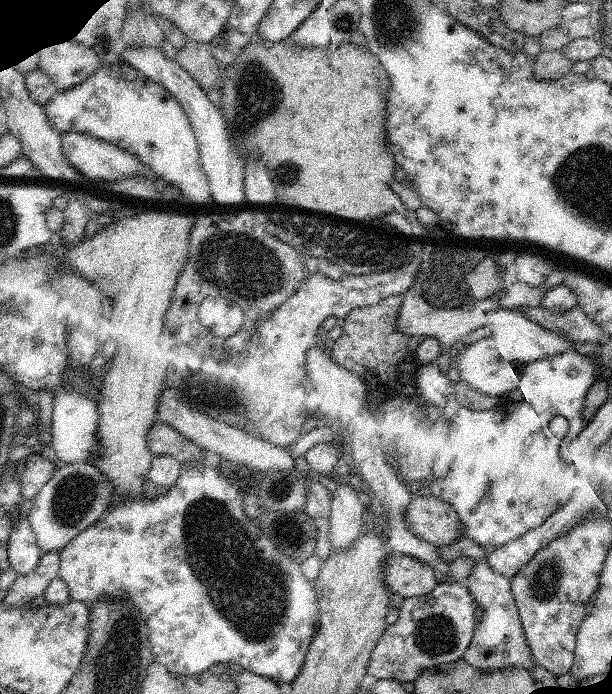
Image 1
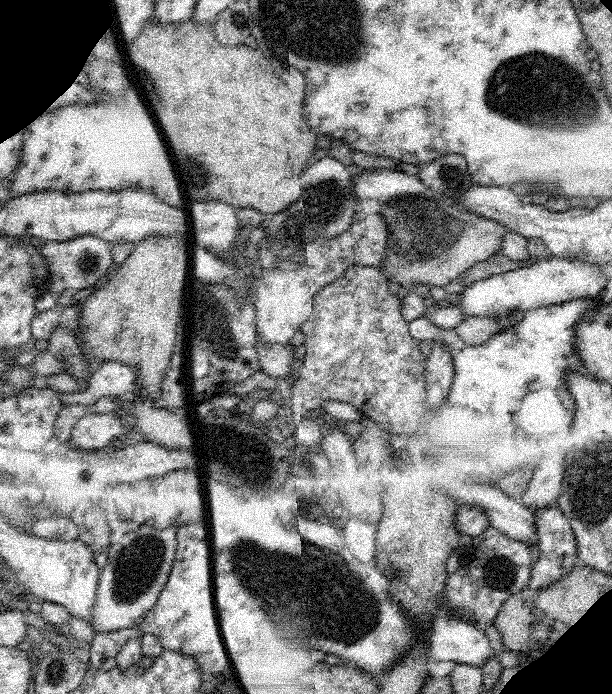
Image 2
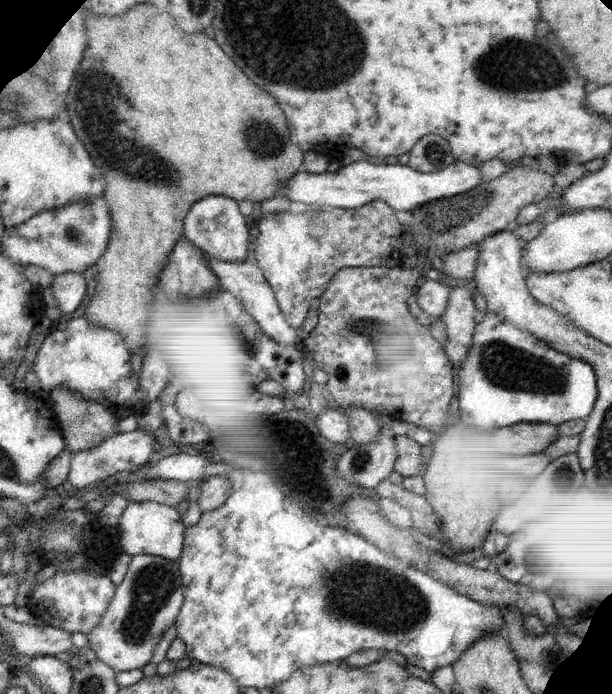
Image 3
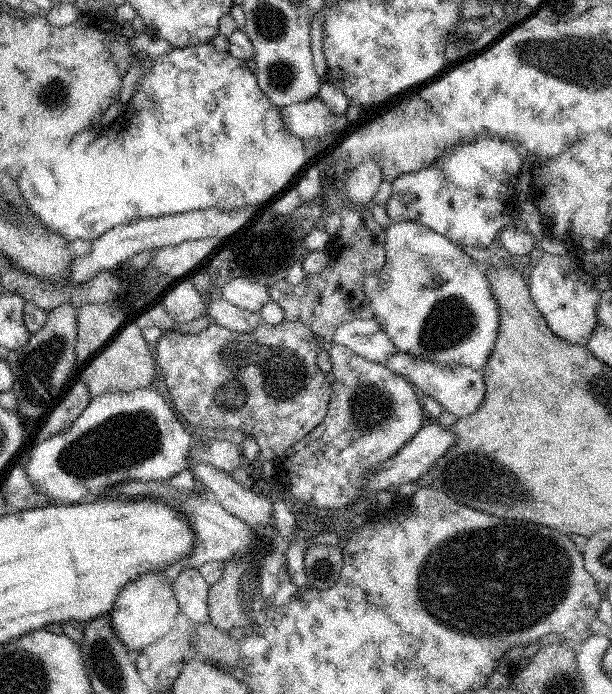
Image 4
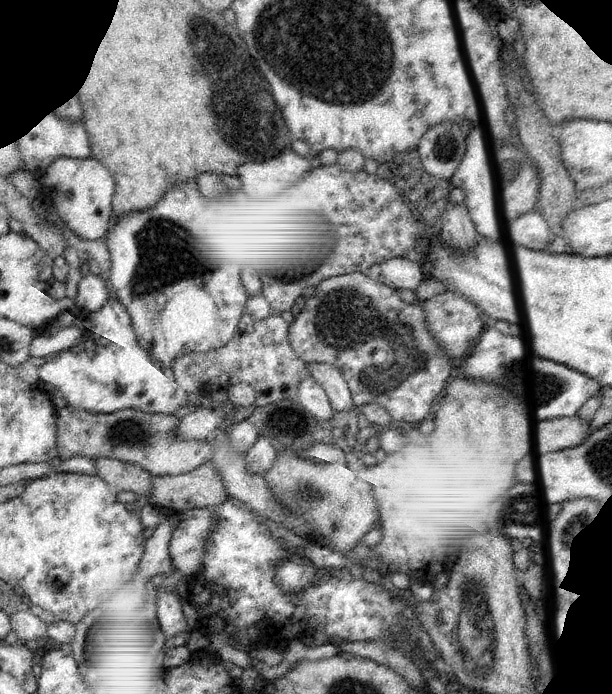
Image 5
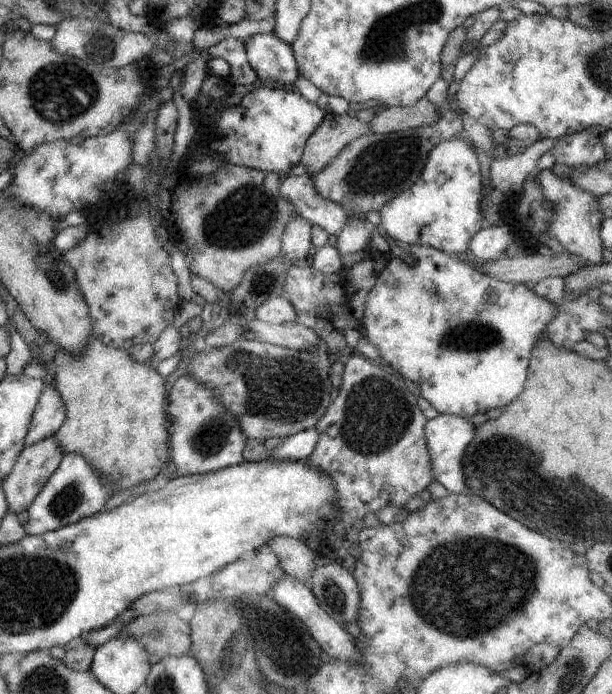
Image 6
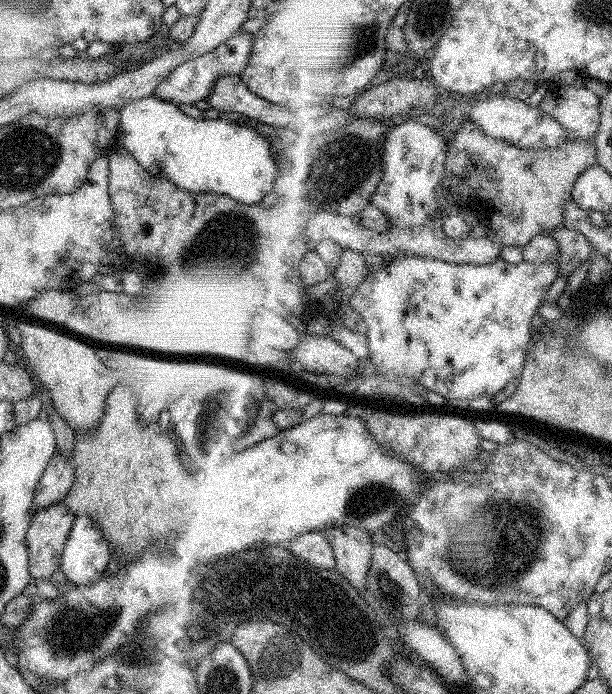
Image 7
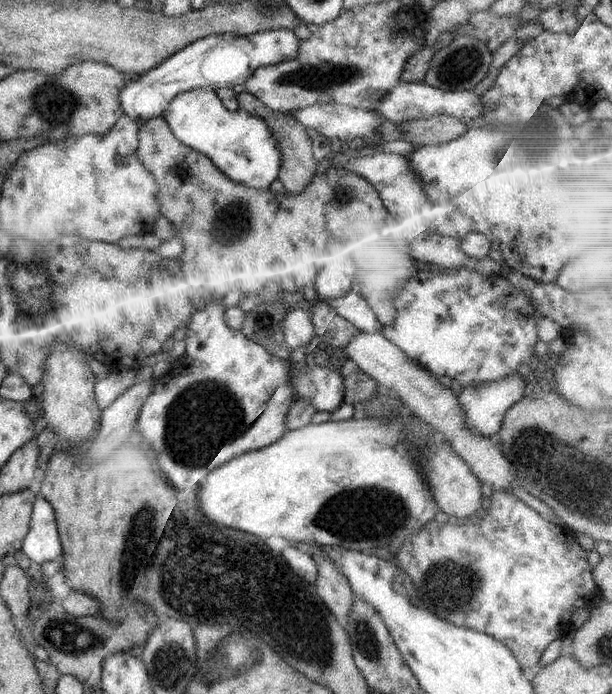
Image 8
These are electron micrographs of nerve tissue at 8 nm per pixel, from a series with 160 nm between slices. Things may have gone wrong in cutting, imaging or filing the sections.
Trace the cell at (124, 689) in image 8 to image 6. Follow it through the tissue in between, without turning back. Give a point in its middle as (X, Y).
(121, 665)

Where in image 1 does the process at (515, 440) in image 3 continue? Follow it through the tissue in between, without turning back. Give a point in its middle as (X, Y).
(437, 521)

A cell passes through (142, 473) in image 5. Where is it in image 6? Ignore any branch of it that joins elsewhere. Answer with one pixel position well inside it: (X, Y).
(391, 119)

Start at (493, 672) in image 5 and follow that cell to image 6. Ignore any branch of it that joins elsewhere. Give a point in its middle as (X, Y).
(18, 240)

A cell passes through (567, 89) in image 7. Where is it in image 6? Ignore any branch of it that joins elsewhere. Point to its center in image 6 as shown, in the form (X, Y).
(579, 149)

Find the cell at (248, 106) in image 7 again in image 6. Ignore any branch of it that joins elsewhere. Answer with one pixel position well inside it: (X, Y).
(268, 57)

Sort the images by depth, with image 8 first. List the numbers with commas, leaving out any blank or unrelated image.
8, 7, 6, 5, 4, 3, 2, 1

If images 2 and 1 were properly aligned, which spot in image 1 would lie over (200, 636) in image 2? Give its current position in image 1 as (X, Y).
(113, 585)

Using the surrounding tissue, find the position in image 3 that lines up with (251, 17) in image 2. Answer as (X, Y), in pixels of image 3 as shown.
(215, 14)

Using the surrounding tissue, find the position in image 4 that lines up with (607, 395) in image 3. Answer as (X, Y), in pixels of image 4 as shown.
(30, 475)

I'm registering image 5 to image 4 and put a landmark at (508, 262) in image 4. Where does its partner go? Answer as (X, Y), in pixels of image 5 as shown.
(99, 270)

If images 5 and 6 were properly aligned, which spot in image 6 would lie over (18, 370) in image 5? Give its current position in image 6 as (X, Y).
(528, 138)

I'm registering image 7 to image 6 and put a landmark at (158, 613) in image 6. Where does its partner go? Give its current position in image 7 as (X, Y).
(203, 613)

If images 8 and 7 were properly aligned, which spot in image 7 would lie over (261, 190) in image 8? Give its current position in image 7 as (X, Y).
(246, 204)

